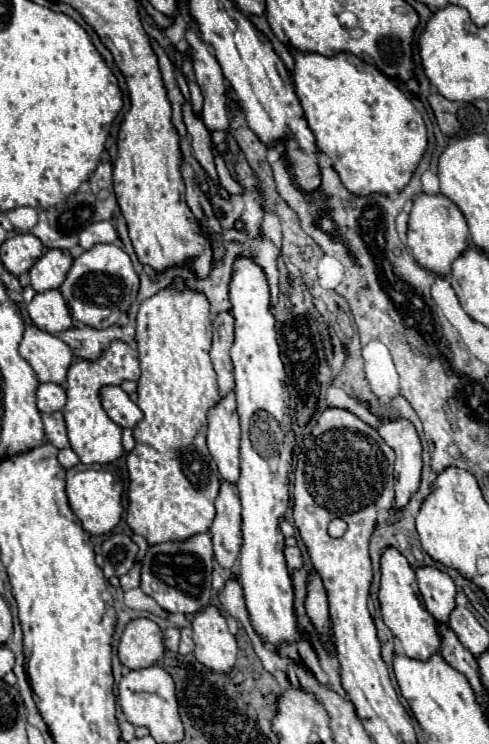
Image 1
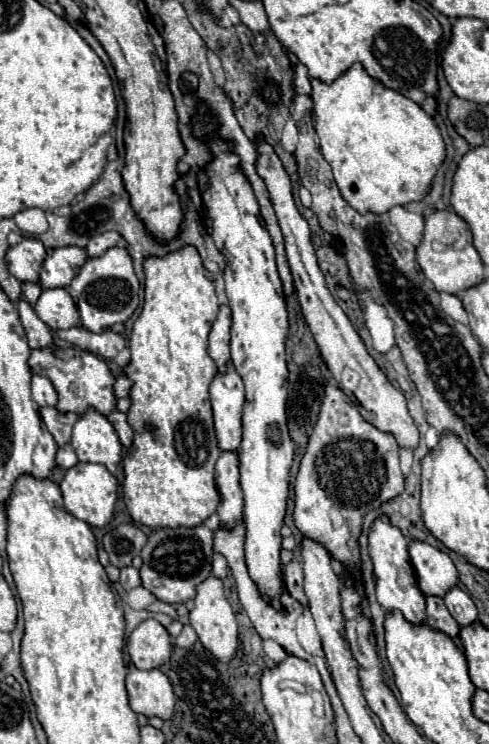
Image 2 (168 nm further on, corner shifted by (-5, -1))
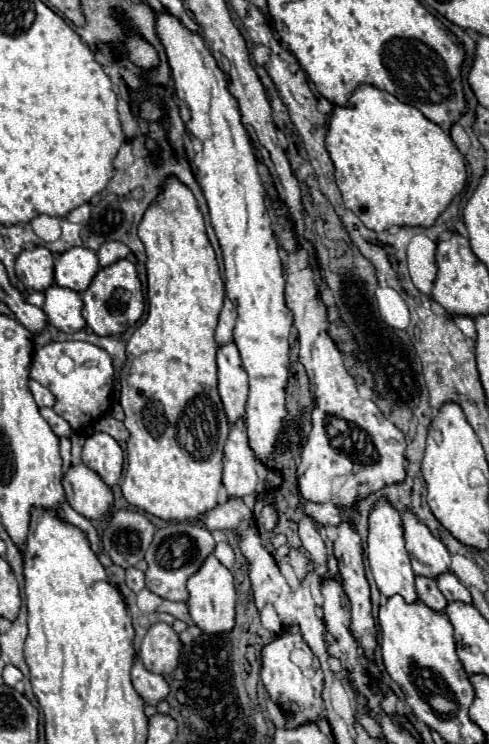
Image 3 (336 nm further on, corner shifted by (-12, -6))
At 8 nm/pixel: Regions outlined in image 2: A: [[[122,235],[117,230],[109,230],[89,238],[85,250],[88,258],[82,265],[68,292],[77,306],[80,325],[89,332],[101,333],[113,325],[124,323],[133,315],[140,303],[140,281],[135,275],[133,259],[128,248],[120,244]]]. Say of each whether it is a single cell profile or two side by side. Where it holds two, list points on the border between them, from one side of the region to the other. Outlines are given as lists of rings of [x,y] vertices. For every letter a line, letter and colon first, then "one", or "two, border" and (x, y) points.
A: two, border (120, 244), (107, 248), (98, 256), (88, 258)

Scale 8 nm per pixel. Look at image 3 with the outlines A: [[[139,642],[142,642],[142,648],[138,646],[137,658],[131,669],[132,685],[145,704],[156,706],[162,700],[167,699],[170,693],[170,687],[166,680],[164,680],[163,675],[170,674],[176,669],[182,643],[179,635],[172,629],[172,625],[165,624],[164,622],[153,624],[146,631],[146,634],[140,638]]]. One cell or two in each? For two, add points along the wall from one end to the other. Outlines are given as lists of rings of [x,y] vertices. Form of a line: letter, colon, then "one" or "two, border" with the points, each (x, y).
A: two, border (137, 658), (150, 671), (162, 675)

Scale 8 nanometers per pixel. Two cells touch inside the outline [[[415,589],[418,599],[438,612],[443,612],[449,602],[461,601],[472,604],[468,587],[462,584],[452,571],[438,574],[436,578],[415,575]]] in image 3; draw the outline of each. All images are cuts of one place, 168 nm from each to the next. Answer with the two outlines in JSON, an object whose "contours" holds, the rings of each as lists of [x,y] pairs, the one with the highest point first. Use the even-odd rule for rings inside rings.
{"contours":[[[[452,571],[438,574],[435,578],[440,592],[446,597],[446,601],[461,601],[472,604],[472,597],[468,587],[462,584]]],[[[415,575],[415,589],[418,599],[424,602],[426,606],[432,608],[432,610],[443,612],[446,605],[449,604],[444,594],[438,589],[435,578]]]]}

